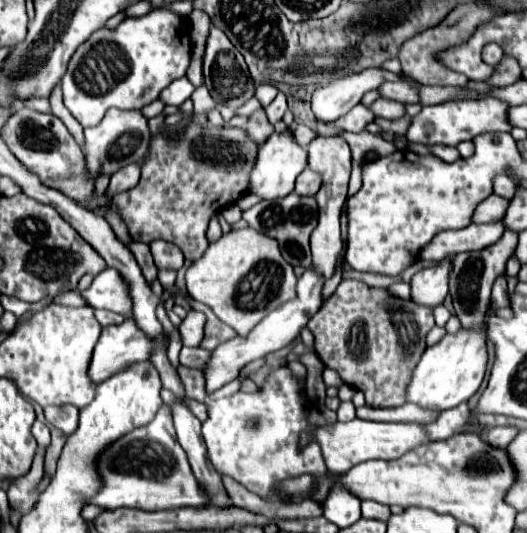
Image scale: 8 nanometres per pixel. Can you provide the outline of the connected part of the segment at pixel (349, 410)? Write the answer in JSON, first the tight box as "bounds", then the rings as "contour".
{"bounds":[337,402,355,422],"contour":[[[341,402],[339,410],[337,410],[337,418],[339,418],[339,422],[353,420],[355,418],[355,406],[353,406],[353,402]]]}

